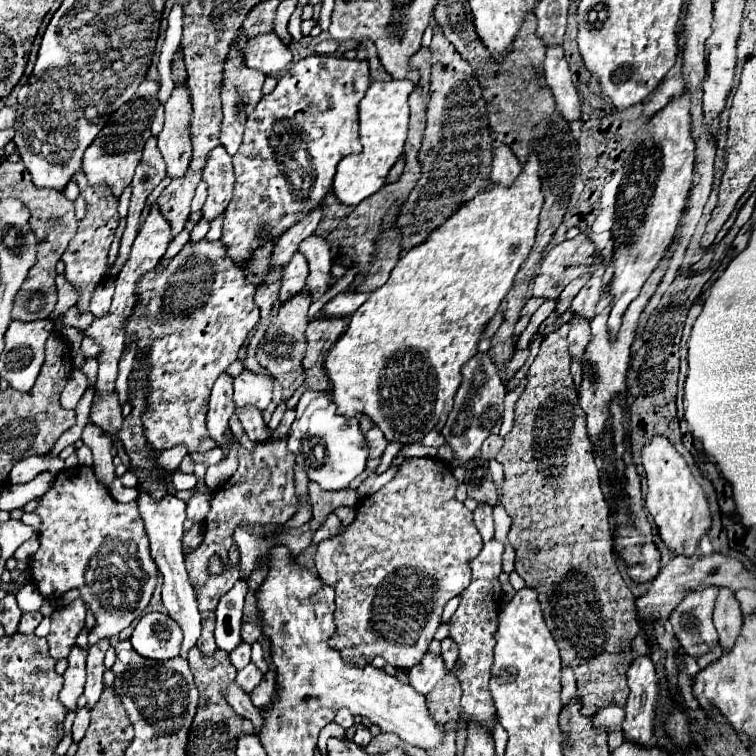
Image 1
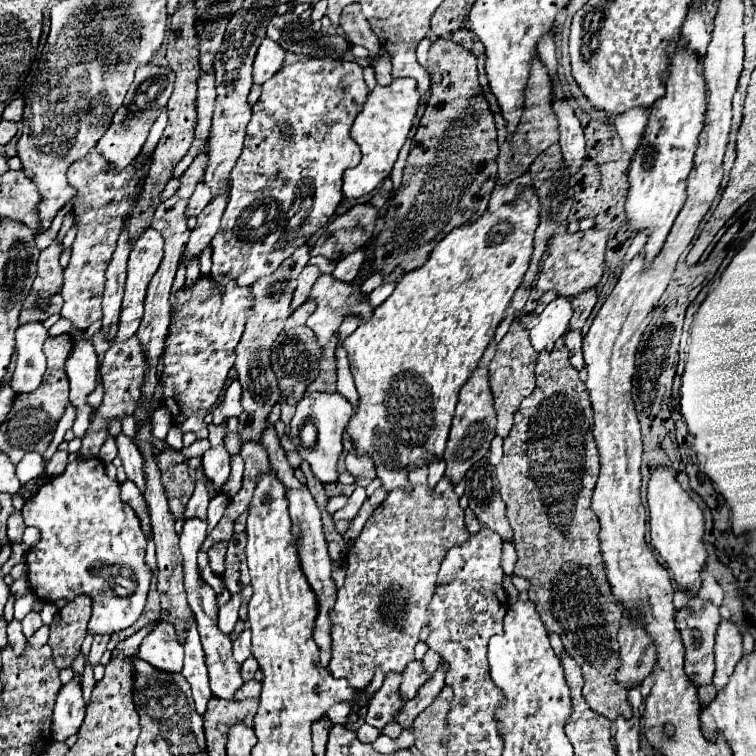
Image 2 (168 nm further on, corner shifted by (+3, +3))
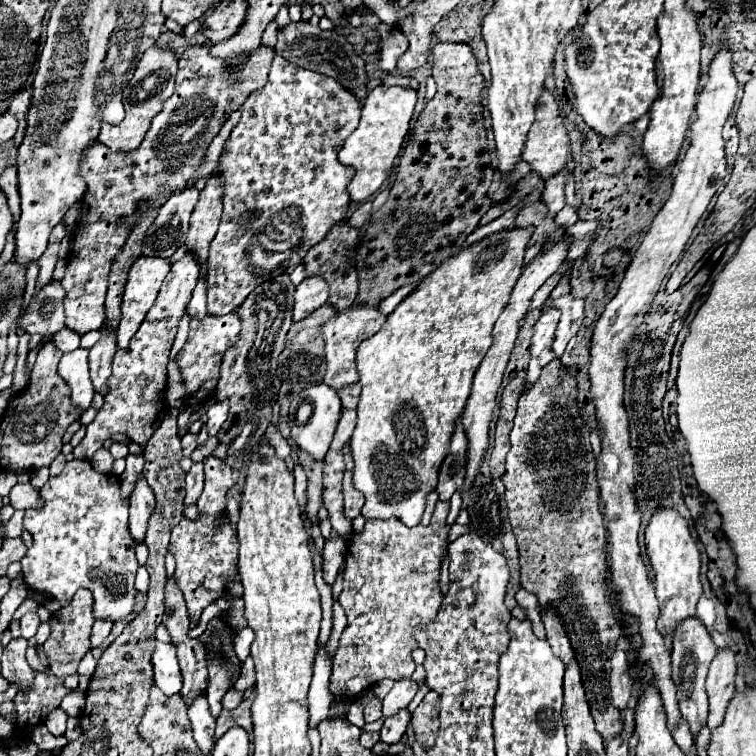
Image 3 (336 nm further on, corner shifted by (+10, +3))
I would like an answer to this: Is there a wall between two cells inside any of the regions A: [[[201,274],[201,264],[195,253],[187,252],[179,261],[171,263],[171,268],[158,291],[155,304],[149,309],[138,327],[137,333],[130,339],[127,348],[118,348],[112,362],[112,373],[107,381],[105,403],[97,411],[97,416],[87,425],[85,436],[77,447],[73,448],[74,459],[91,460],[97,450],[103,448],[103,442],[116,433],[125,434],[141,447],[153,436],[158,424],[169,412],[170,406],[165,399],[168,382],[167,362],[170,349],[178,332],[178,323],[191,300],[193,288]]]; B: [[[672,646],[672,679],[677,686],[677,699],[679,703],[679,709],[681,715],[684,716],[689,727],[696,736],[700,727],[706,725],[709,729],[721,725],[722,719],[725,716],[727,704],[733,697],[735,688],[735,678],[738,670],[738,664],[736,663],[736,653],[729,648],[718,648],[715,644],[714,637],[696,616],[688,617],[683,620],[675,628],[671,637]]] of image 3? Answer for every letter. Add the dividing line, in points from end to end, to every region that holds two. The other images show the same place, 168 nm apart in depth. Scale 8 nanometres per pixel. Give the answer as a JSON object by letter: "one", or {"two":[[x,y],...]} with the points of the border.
{"A":"one","B":{"two":[[718,648],[709,664],[705,677],[705,692],[707,695],[706,723]]}}

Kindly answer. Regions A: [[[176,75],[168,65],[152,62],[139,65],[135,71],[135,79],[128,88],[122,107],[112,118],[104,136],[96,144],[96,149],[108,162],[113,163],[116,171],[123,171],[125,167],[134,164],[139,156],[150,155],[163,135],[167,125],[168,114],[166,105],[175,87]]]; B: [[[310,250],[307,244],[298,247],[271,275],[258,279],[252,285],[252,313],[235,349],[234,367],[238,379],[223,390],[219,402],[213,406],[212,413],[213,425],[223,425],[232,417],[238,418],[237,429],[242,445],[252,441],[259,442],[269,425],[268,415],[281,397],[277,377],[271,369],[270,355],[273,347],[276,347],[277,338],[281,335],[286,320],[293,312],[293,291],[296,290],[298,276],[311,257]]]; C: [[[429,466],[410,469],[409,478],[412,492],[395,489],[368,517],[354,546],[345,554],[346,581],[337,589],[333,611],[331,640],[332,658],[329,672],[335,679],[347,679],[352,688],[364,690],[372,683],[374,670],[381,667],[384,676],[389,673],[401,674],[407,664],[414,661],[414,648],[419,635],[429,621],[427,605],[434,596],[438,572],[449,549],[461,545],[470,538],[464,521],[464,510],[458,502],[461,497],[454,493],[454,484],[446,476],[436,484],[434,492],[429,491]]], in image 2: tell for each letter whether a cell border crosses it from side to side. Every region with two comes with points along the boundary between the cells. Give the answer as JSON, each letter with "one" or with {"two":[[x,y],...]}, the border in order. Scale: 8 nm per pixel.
{"A":{"two":[[164,109],[149,128],[146,140],[140,149],[140,154]]},"B":{"two":[[238,380],[241,387],[240,404],[242,410],[236,416]]},"C":"one"}

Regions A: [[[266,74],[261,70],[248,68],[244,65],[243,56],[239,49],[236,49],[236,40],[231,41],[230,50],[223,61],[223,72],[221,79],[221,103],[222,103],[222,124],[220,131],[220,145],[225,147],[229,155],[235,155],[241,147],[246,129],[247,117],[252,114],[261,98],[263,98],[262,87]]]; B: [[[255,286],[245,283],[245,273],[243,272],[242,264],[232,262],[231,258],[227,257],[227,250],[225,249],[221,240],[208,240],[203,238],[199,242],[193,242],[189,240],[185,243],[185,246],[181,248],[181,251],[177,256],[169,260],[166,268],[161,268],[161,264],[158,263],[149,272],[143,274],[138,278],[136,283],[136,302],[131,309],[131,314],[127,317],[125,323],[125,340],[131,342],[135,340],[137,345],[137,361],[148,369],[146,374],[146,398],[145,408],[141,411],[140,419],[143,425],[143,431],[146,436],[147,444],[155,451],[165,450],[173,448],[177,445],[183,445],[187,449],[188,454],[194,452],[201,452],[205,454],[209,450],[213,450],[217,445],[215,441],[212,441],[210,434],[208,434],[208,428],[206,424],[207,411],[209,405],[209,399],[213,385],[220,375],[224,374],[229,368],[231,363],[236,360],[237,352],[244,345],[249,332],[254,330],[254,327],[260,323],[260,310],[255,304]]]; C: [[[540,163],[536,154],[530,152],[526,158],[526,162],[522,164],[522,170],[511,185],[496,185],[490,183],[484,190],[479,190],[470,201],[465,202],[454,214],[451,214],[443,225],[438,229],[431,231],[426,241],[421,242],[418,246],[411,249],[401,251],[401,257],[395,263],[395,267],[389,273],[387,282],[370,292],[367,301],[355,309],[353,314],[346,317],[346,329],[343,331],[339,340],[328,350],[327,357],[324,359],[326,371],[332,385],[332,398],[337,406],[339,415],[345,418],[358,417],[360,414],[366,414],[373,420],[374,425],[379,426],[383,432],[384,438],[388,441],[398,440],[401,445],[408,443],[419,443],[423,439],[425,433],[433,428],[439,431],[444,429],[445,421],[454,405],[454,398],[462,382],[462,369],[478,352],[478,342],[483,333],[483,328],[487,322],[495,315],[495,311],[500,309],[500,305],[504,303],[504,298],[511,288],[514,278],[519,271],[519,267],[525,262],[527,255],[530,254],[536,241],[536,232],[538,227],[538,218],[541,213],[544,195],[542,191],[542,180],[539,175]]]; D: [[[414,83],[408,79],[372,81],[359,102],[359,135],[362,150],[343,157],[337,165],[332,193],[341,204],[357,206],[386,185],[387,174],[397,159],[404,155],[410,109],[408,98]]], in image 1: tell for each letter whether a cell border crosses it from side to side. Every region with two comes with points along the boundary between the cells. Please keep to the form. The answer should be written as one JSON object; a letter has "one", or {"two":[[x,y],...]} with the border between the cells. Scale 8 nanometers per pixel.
{"A":"one","B":"one","C":"one","D":"one"}

